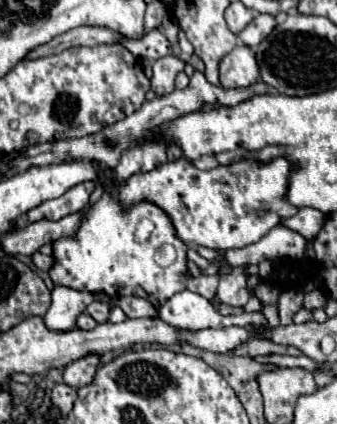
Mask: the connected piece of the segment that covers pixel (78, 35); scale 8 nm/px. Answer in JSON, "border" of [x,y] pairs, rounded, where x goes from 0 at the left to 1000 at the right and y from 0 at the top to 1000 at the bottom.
{"border":[[[234,61],[217,66],[181,85],[163,85],[151,99],[116,108],[110,118],[86,123],[80,137],[116,137],[116,132],[145,132],[145,127],[169,127],[193,113],[211,108],[294,108],[294,104],[347,104],[359,99],[371,85],[329,71],[329,66],[294,66],[294,61]]]}

